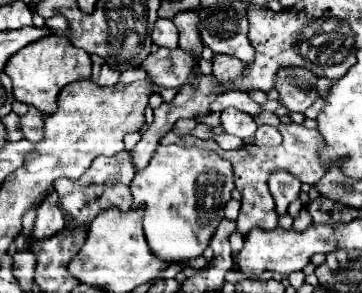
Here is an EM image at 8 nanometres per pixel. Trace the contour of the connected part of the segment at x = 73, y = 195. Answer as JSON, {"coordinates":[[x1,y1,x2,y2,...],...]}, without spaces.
{"coordinates":[[130,151,126,153,118,153,116,157,104,159,98,157,94,161,94,165,84,173,82,179,72,181,72,179,56,179,54,181,54,191,60,197,60,207,62,211,72,217,72,221,76,221,76,225,80,225,82,229,88,229,92,219,110,207,116,207,120,211,128,211,130,209,130,193,128,193,128,185,132,181,132,177,136,175,134,163,132,163,132,155]]}

